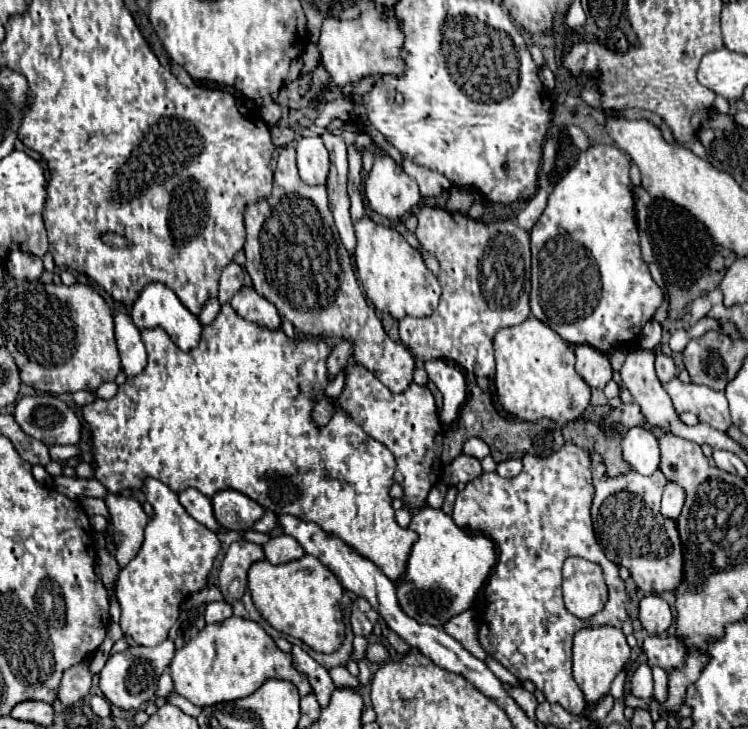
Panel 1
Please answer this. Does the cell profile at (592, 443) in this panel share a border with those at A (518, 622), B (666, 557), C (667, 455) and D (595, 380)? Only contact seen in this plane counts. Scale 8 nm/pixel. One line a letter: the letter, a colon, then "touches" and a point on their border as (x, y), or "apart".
A: touches (577, 445)
B: touches (605, 467)
C: apart
D: apart

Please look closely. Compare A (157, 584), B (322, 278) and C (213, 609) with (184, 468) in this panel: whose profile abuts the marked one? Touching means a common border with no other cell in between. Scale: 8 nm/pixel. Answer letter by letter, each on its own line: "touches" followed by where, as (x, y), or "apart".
A: touches (160, 481)
B: touches (316, 338)
C: apart

